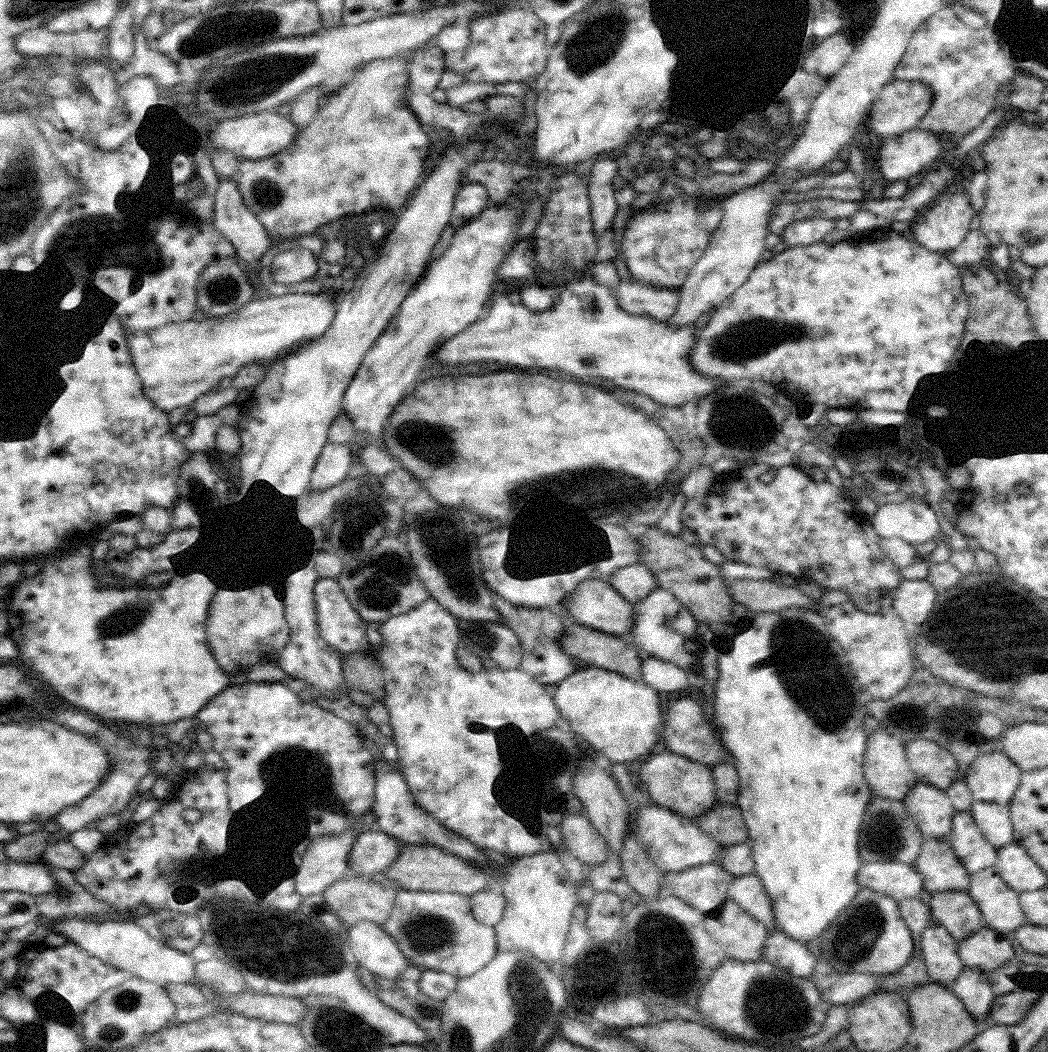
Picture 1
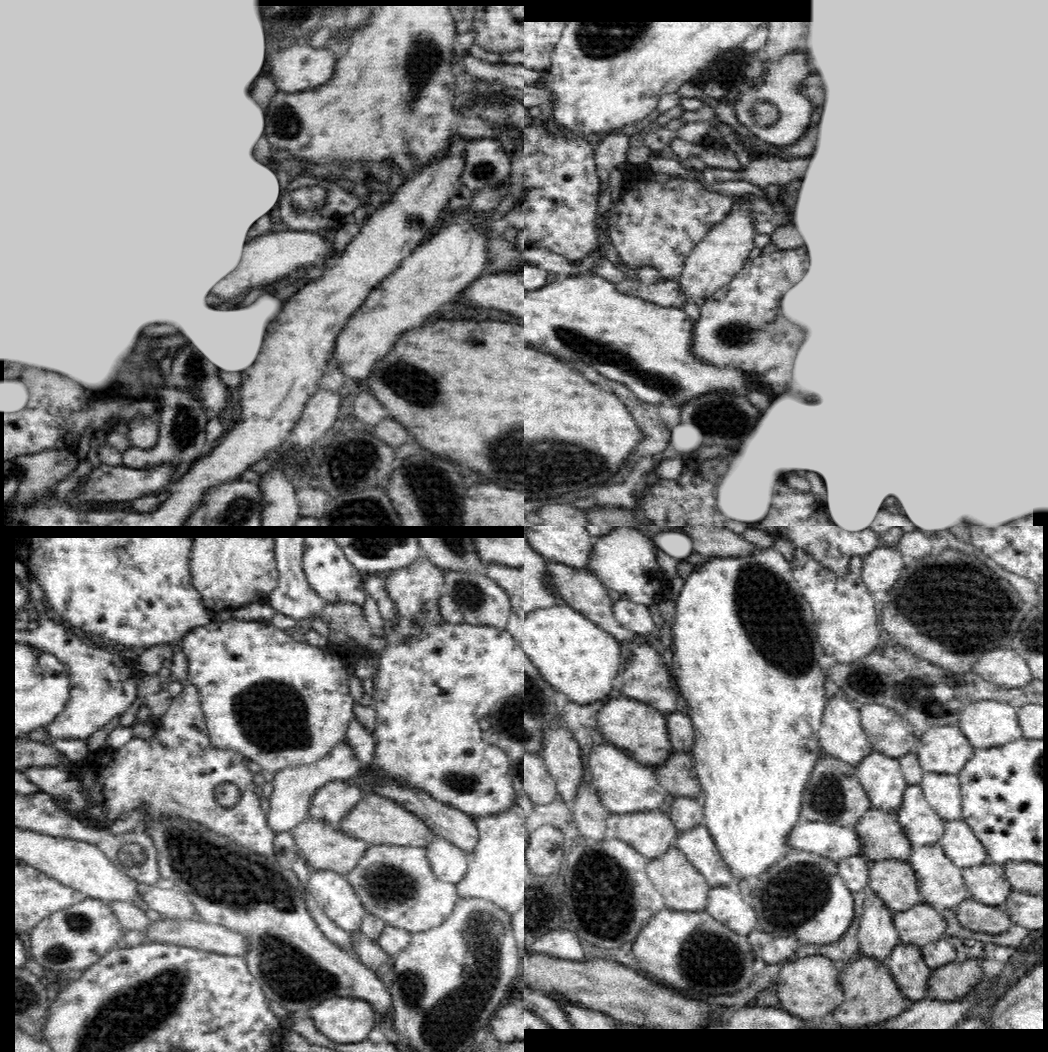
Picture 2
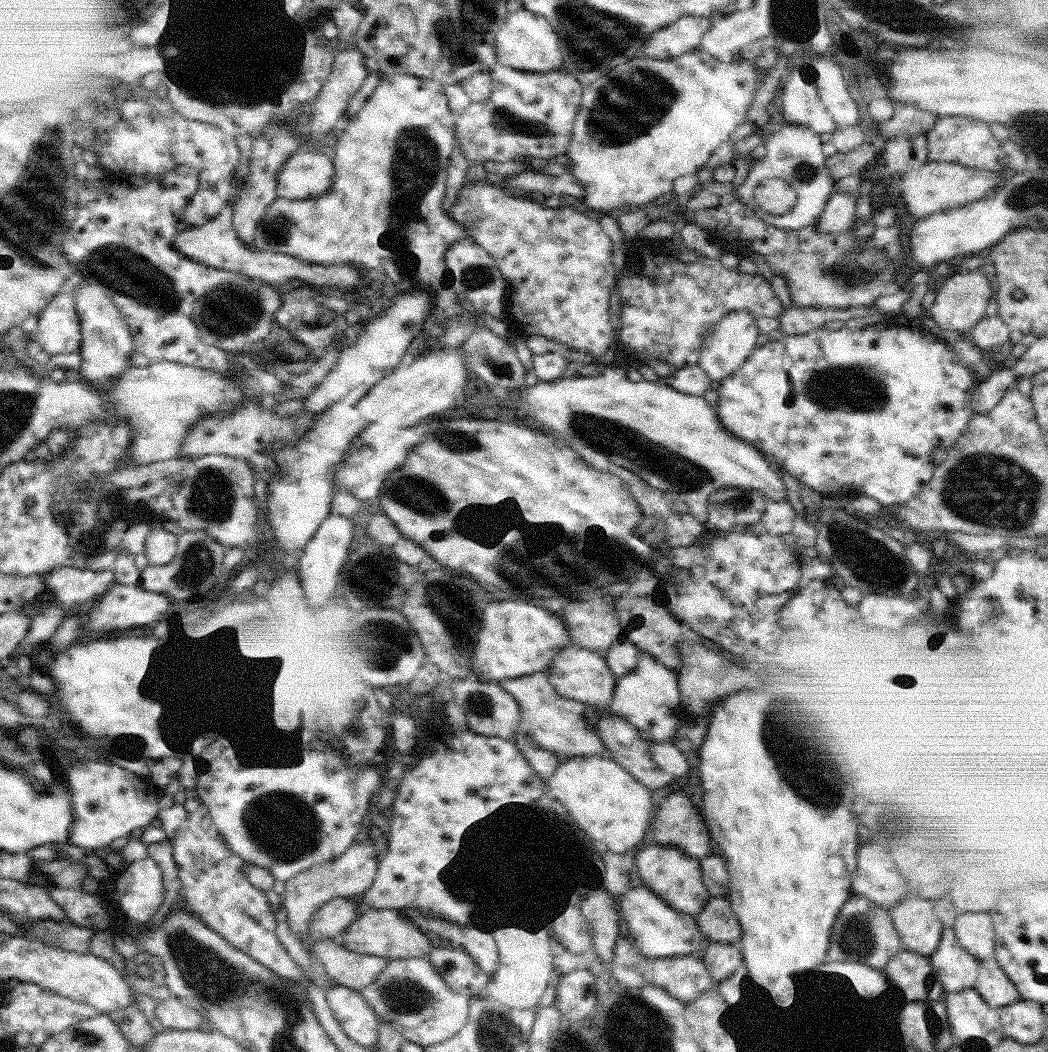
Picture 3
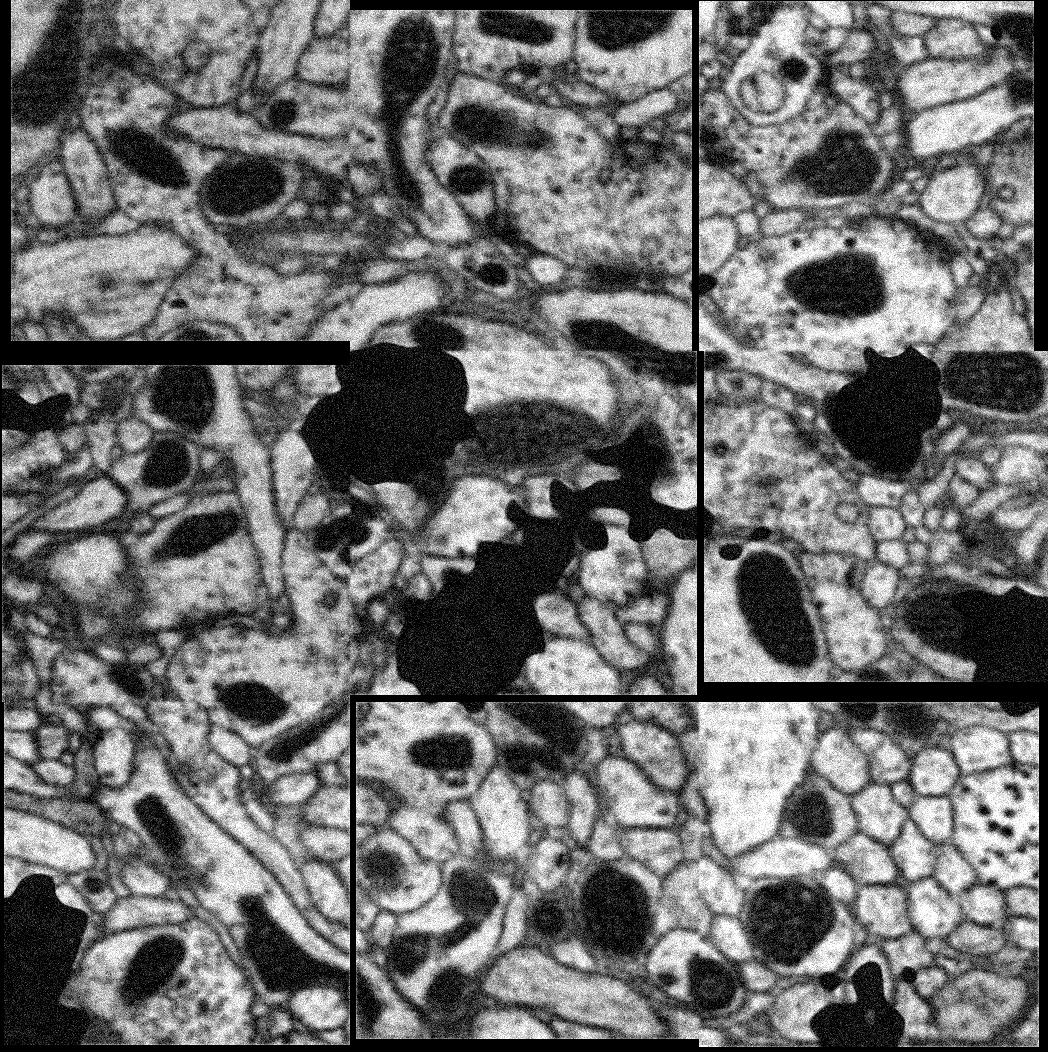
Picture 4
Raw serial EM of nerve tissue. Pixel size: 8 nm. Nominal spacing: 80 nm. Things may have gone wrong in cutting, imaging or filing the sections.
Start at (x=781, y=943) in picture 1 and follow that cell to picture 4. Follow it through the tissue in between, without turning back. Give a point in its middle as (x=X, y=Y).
(x=728, y=934)

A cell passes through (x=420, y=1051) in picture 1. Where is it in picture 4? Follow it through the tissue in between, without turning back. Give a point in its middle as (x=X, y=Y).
(x=320, y=1008)

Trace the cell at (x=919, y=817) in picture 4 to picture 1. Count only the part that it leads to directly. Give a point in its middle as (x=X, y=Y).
(x=994, y=820)

